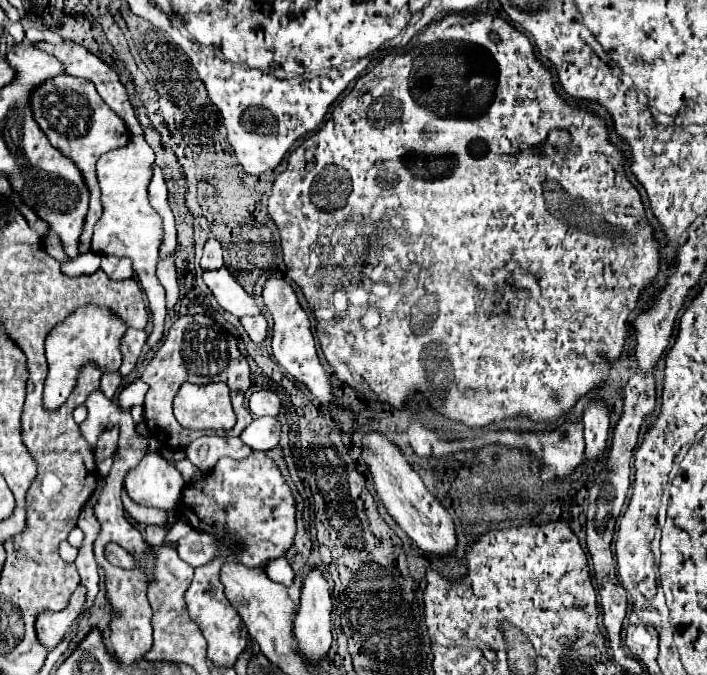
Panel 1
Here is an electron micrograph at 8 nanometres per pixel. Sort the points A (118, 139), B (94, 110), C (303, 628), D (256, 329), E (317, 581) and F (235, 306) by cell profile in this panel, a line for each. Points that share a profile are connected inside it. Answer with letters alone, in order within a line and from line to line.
A B
C E
D
F

